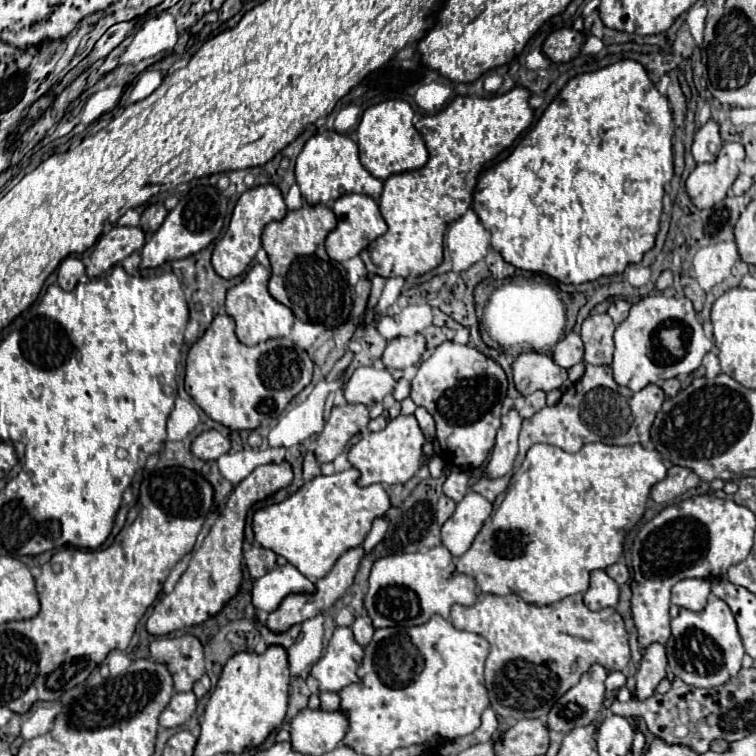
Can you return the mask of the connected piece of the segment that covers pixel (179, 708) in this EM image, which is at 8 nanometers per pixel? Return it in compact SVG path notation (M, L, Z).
M174 693L172 701L160 715L160 725L162 727L178 727L186 723L192 713L196 711L196 695L190 693Z

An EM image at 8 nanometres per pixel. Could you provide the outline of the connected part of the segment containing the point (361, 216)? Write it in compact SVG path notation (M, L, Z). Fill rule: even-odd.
M342 195L334 203L332 211L338 219L338 225L326 239L326 253L334 261L348 261L348 259L356 257L362 249L368 247L368 243L372 243L376 237L380 237L388 229L386 221L380 215L378 203L372 197L366 197L366 195Z

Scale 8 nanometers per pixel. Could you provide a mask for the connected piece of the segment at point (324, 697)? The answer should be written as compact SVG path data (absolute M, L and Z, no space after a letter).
M322 691L320 693L320 709L324 709L324 711L338 711L340 709L340 697L338 697L338 693Z

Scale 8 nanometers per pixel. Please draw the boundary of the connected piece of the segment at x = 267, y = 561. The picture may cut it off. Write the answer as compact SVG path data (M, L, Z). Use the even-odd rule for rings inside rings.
M252 545L246 553L244 553L244 561L248 567L248 573L252 579L258 579L262 575L266 575L270 569L276 567L276 553L270 549L264 549L260 545Z

